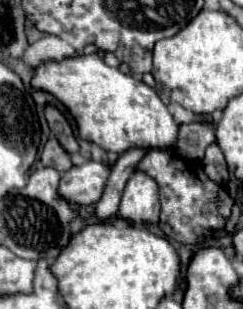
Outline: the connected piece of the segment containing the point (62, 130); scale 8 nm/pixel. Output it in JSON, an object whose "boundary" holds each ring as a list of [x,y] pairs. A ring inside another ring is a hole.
{"boundary":[[[47,107],[45,109],[45,115],[47,115],[47,123],[49,123],[49,129],[53,131],[53,135],[57,137],[57,141],[61,143],[61,147],[71,155],[71,153],[77,153],[79,151],[79,145],[75,141],[75,135],[73,135],[73,129],[69,125],[69,121],[61,115],[59,109],[55,107]]]}

